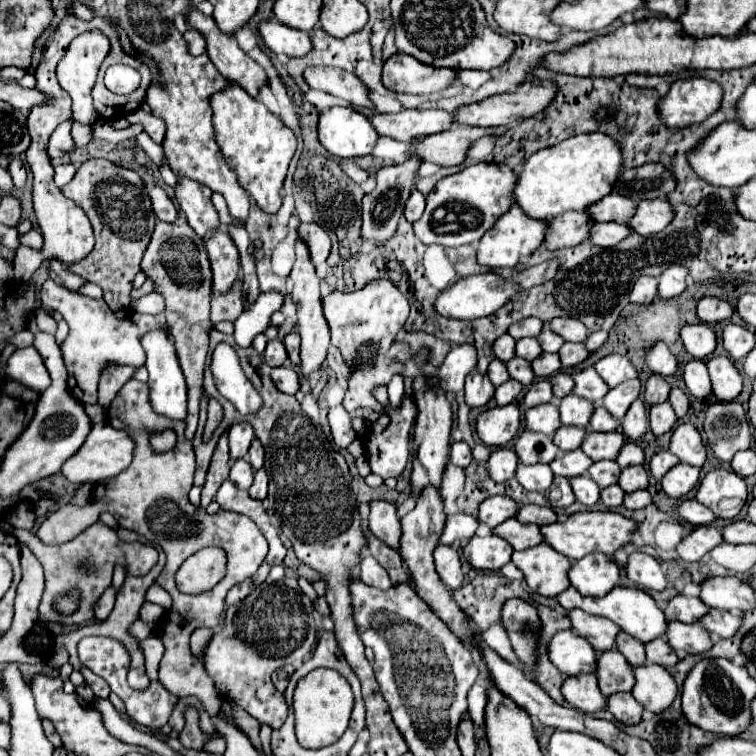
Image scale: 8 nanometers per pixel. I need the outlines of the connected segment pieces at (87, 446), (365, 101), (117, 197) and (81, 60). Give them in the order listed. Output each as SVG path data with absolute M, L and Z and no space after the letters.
M101 422L101 424L93 426L93 430L89 432L85 444L79 448L79 452L75 456L71 456L63 464L61 472L73 484L99 482L99 480L105 480L105 478L113 478L113 476L117 476L119 472L123 472L131 464L133 450L135 450L135 442L133 442L133 438L127 432L115 430L109 422Z
M311 66L305 70L305 80L311 88L323 90L327 94L333 94L353 108L369 108L375 110L373 100L367 94L367 86L355 76L345 70L337 68L323 68L323 66Z
M87 160L77 170L75 178L61 188L61 192L85 210L95 232L95 248L89 252L89 256L65 268L71 274L83 278L85 282L95 282L97 286L101 286L103 300L113 312L129 308L133 290L131 284L135 274L139 272L139 262L147 250L147 244L155 228L155 214L149 196L143 188L143 180L137 172L121 168L109 160Z
M93 30L93 32L85 32L85 34L79 34L67 48L65 56L59 60L57 64L57 80L60 86L69 92L71 100L73 100L73 106L71 106L71 112L73 112L73 120L75 122L81 122L81 124L93 124L95 118L97 118L97 110L93 108L93 100L91 100L91 88L95 84L95 78L97 78L97 70L101 66L101 62L105 60L105 56L109 54L111 50L111 44L109 44L109 38L99 32L99 30Z

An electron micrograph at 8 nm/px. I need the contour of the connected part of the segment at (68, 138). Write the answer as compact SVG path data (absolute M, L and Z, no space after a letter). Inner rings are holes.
M71 120L63 122L57 126L57 130L51 134L49 138L49 156L53 160L57 158L63 158L65 154L69 154L73 150L75 142L73 142L73 136L71 136Z

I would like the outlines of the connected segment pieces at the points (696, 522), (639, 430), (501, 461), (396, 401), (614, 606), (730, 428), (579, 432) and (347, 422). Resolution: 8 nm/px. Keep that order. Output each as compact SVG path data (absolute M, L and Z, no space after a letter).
M685 500L685 502L681 502L681 506L677 510L679 510L681 518L693 526L705 526L705 524L711 524L717 520L717 516L697 500Z
M637 398L631 404L631 408L627 410L627 414L625 414L623 422L621 422L621 430L629 440L639 440L649 430L647 408L645 408L645 402L641 398Z
M499 448L499 450L491 452L491 456L489 456L489 476L495 482L505 482L511 476L515 476L517 464L519 464L519 458L517 458L517 454L513 454L513 450Z
M393 376L393 380L389 382L387 390L389 390L391 408L393 410L399 410L401 408L401 402L403 402L403 378L401 376Z
M617 586L607 596L601 596L601 598L581 596L581 594L577 594L577 590L567 588L565 592L561 592L557 596L557 600L559 600L559 604L565 610L581 608L587 614L597 614L597 616L605 616L605 618L613 620L623 632L631 634L633 638L641 640L643 644L647 644L647 642L651 642L655 638L663 638L665 636L665 630L667 630L667 618L663 614L663 610L655 604L655 600L645 590L639 590L639 588L623 588L623 586Z
M739 402L711 404L705 418L707 444L723 462L731 462L735 452L747 450L753 442L751 424Z
M561 426L561 428L555 432L553 442L555 442L561 450L569 452L569 450L577 450L577 448L581 448L581 442L585 440L585 436L587 436L587 434L589 434L589 430L587 430L587 428Z
M335 406L329 410L329 424L331 424L331 432L337 446L347 448L357 438L351 426L351 416L343 406Z

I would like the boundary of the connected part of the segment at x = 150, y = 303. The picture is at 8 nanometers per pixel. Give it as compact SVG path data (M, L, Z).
M151 294L141 296L139 302L135 304L135 310L143 312L143 314L153 314L153 316L161 314L165 308L165 302L163 302L163 298L159 298L159 294L153 294L153 296L157 296L157 298L151 298Z

